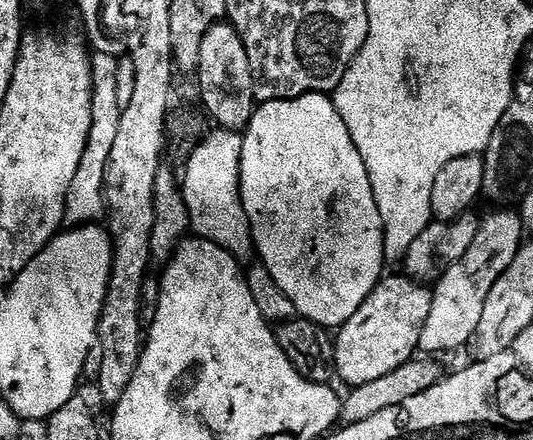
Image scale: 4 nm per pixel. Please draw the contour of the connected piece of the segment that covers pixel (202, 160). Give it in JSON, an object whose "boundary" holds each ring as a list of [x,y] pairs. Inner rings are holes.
{"boundary":[[[211,129],[187,160],[180,185],[184,204],[188,204],[191,231],[227,250],[240,264],[246,264],[256,251],[254,232],[242,207],[242,139],[236,130]]]}

